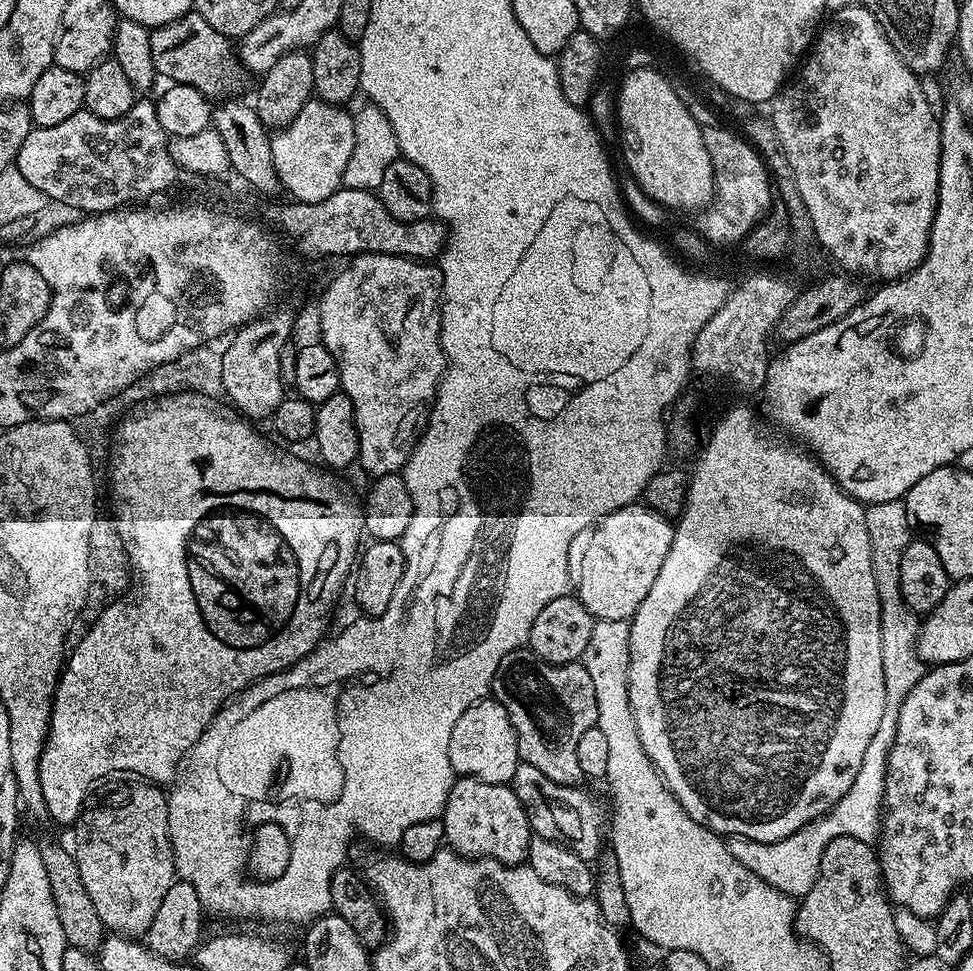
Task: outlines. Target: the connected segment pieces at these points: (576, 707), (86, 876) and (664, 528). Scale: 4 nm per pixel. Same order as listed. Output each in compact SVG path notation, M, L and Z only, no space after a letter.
M527 647L519 648L498 662L491 695L510 714L523 763L542 770L546 778L559 784L576 786L585 779L582 766L578 766L578 742L586 730L596 727L598 698L594 698L594 681L583 663L547 664Z
M132 782L113 790L97 804L89 803L74 825L76 848L74 855L83 885L94 902L98 917L109 933L140 938L145 935L158 914L158 906L166 890L178 879L172 853L172 837L168 834L168 798L151 782Z
M640 502L627 504L605 516L595 525L580 560L580 585L577 588L575 585L574 592L582 606L596 620L631 621L642 598L650 594L650 586L654 586L654 578L658 578L658 570L666 562L666 554L670 554L675 533L669 517Z

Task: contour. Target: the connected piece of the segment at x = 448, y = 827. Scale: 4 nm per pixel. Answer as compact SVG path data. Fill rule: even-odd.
M461 776L455 781L444 807L444 840L459 856L487 858L503 864L523 864L528 858L528 843L534 835L526 810L506 784L491 784Z

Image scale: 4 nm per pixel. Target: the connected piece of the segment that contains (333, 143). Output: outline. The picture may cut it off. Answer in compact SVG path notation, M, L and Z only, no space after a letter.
M313 98L298 118L272 136L274 170L281 185L293 192L301 204L317 204L340 189L346 174L346 162L354 151L354 116L347 107L328 104L325 100Z

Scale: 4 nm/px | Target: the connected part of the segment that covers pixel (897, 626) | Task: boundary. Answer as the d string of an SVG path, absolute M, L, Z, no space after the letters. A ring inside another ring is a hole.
M903 500L878 502L867 505L866 530L870 534L870 562L874 566L874 582L878 586L880 599L880 629L882 630L882 682L886 682L886 706L882 710L882 722L870 746L866 746L866 755L862 758L862 767L858 769L858 778L854 786L838 798L838 802L825 812L819 820L812 820L805 828L800 828L772 844L759 844L745 836L729 836L726 843L730 854L746 866L758 878L793 898L803 898L814 886L820 873L820 855L834 838L849 836L869 842L875 841L880 834L880 817L884 806L884 787L886 786L886 766L888 755L894 746L894 734L898 726L898 714L902 702L914 686L924 676L926 665L916 654L916 640L920 636L921 617L902 598L900 567L902 554L914 538L910 522L906 522L906 506Z

